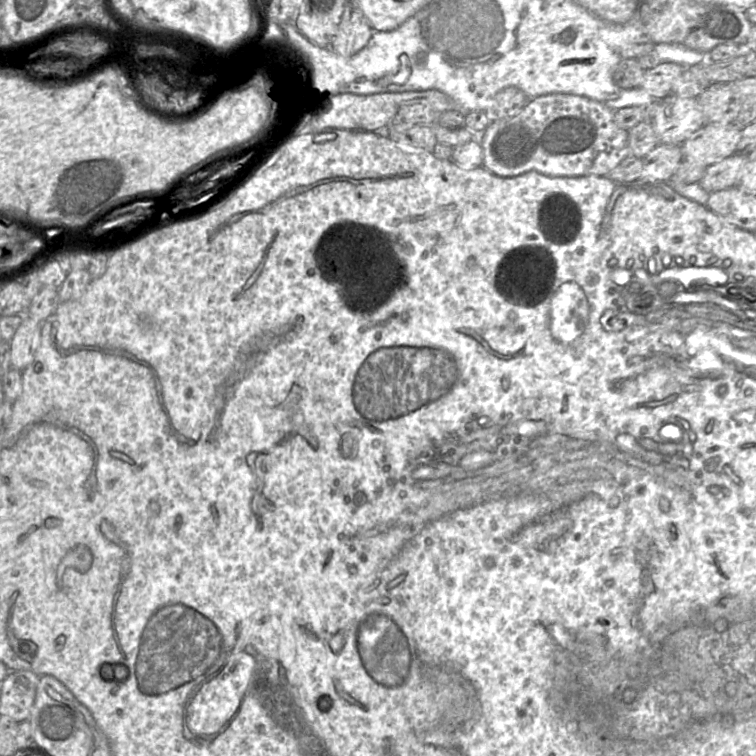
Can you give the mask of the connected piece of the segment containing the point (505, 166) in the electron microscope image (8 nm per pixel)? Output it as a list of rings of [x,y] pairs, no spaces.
[[[565,93],[530,98],[518,115],[491,122],[476,137],[483,149],[482,167],[499,177],[530,172],[554,177],[605,177],[630,155],[628,131],[615,123],[614,110],[597,100]]]

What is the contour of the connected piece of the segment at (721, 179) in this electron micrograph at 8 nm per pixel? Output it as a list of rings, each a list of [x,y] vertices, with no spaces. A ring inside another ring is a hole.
[[[735,153],[706,167],[699,184],[708,193],[736,186],[746,162],[746,156]]]

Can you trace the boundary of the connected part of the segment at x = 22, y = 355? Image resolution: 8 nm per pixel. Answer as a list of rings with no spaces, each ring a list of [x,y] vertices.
[[[24,317],[10,341],[11,368],[24,370],[33,360],[41,344],[41,321]]]

